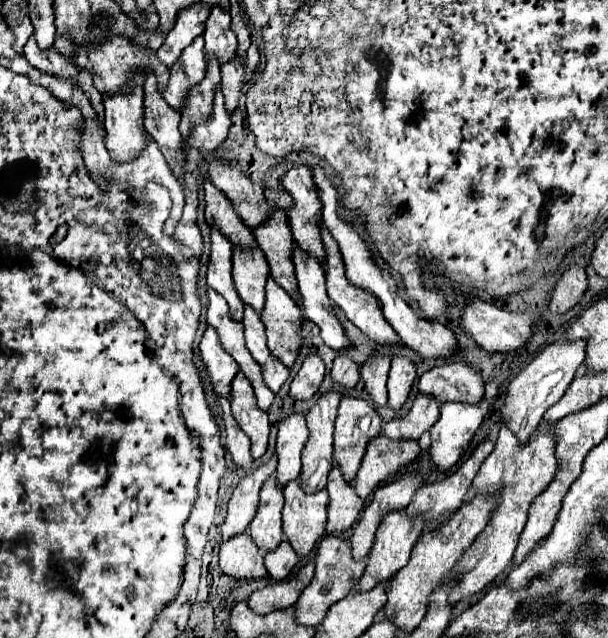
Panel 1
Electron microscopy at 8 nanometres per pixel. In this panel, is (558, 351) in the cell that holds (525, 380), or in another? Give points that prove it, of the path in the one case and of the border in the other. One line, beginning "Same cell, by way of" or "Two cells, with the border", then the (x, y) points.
Same cell, by way of (539, 364)

